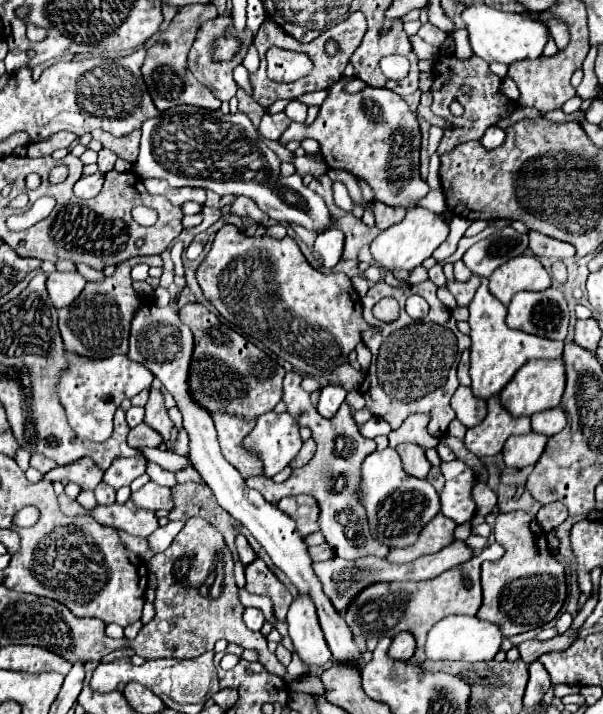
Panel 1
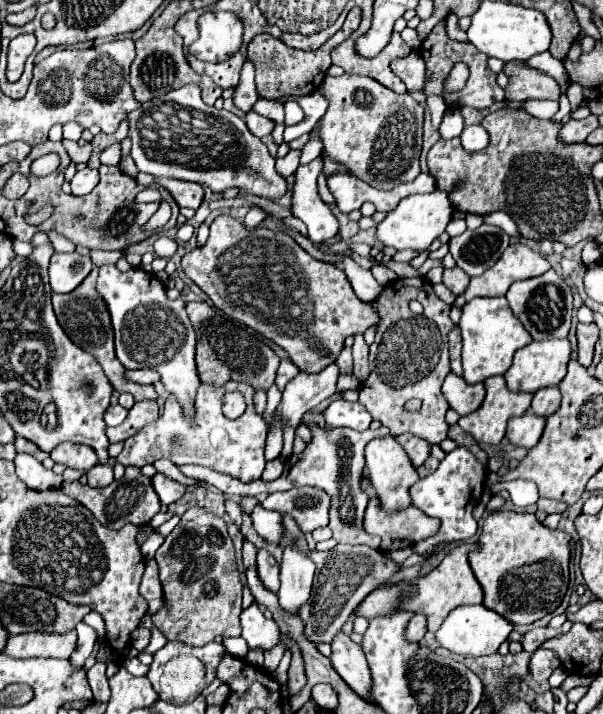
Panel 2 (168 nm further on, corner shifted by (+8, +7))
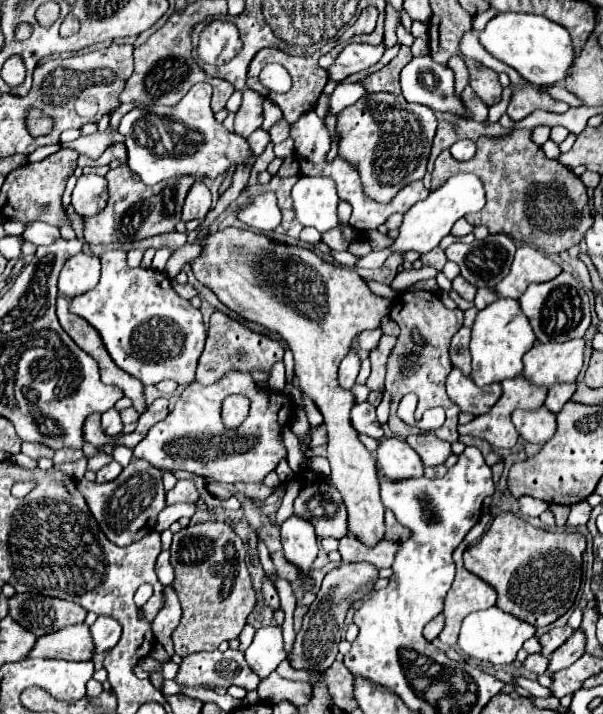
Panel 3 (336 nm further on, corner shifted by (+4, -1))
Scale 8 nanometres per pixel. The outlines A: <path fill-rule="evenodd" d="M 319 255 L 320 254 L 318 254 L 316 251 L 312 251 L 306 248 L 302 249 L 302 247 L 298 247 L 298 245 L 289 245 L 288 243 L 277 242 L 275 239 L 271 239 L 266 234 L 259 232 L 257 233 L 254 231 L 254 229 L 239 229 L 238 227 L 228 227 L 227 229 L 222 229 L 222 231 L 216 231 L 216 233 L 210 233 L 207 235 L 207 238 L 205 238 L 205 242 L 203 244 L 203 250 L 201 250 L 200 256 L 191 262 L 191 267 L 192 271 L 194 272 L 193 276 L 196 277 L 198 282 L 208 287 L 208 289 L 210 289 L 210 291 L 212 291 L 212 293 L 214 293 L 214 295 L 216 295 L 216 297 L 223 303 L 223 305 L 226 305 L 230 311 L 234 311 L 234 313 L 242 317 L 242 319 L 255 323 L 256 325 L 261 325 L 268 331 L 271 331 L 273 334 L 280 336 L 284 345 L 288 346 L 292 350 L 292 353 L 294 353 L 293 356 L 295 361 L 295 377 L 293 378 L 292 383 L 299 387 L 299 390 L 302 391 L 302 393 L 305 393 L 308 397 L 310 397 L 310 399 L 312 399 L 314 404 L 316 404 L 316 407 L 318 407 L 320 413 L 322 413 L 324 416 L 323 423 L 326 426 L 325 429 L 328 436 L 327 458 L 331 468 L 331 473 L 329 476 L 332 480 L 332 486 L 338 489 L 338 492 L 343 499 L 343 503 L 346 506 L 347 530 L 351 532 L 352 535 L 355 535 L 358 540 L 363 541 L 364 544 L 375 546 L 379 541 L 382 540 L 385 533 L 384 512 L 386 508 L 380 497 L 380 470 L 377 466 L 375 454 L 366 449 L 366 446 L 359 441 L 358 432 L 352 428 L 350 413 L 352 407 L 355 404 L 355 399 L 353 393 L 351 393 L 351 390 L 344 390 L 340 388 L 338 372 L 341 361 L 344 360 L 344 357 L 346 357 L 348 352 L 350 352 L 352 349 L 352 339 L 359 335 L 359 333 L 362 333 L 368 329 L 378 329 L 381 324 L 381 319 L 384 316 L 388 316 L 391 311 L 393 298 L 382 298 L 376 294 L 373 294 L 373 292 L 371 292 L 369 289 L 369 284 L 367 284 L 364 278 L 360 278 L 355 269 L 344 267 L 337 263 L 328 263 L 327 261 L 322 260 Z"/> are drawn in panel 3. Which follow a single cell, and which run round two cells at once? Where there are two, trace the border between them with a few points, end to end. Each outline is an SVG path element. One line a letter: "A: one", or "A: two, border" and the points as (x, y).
A: one

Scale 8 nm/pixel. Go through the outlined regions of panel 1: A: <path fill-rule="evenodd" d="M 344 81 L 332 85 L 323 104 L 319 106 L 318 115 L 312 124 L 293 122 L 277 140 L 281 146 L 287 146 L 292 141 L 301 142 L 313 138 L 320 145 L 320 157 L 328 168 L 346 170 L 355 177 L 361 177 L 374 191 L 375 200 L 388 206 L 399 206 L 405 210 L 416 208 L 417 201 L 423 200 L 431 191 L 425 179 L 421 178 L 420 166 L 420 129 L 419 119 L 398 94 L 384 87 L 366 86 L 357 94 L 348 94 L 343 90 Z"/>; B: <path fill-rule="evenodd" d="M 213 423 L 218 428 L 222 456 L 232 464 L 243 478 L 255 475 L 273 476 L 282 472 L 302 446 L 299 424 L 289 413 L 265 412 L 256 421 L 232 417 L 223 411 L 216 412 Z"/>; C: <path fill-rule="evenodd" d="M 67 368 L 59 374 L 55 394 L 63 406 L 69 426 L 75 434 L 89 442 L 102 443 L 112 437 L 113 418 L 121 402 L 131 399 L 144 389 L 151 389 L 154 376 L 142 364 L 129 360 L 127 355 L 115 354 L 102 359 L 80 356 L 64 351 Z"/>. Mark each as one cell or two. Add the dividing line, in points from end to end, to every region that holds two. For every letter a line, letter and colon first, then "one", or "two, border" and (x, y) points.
A: one
B: two, border (255, 421), (242, 439), (242, 447), (250, 454), (256, 456), (263, 474)
C: one

